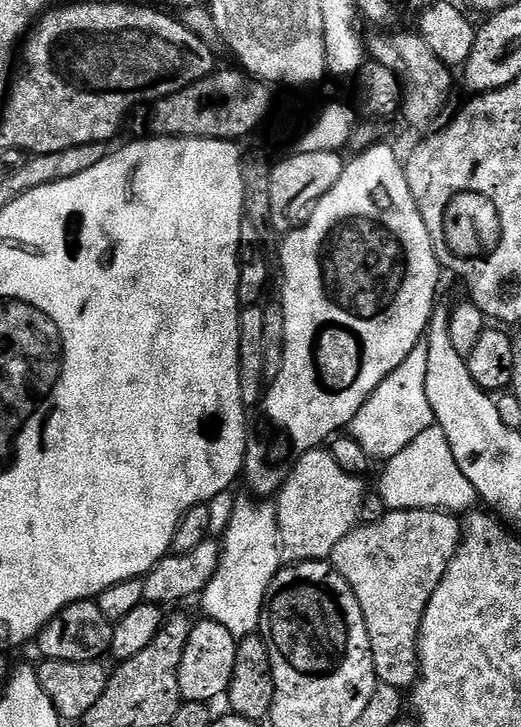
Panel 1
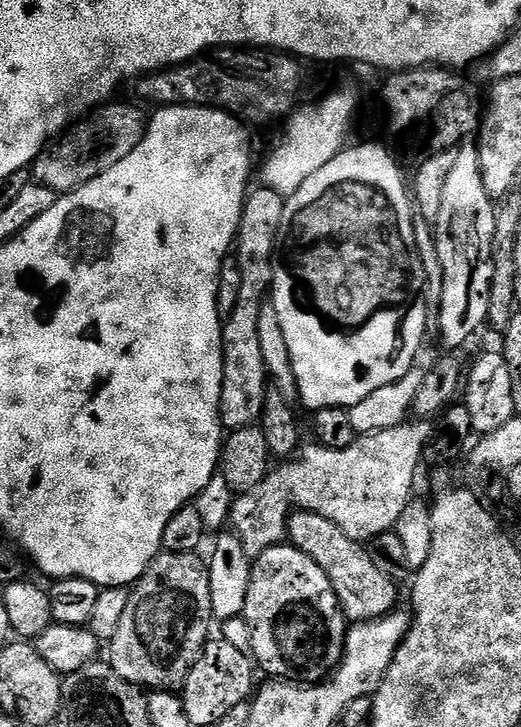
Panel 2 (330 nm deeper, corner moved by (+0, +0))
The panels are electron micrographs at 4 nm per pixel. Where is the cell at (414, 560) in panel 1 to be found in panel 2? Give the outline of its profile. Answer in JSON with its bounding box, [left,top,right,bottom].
[287,511,397,624]

